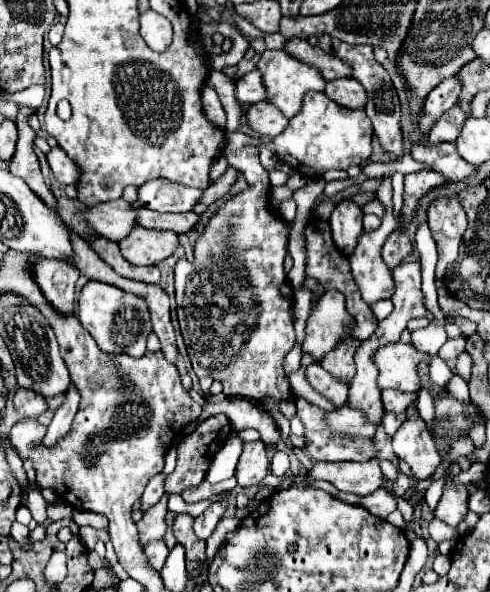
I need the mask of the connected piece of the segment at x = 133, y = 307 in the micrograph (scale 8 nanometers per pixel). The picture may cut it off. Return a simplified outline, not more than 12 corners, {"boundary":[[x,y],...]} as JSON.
{"boundary":[[101,281],[77,317],[107,353],[141,357],[151,333],[141,297]]}

